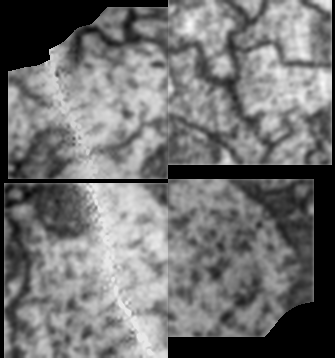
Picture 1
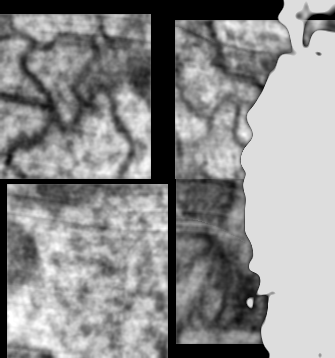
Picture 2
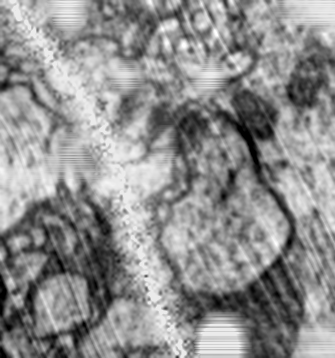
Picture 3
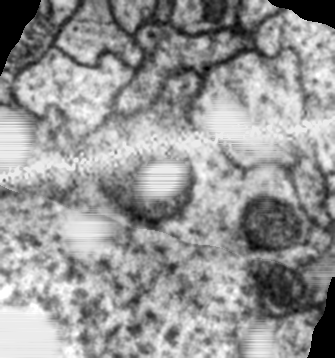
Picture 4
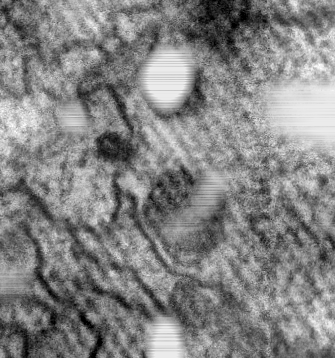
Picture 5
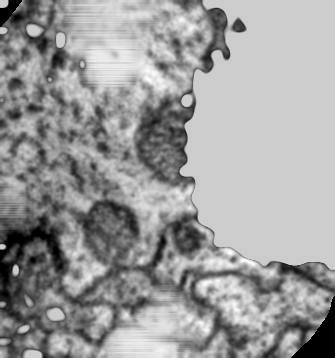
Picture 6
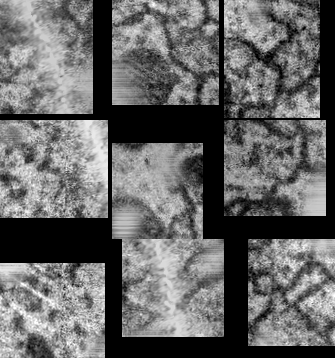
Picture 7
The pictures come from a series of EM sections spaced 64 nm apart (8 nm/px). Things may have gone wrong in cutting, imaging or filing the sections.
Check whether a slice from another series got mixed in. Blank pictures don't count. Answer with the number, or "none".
3

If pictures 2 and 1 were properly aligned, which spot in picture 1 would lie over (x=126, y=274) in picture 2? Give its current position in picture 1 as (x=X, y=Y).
(x=108, y=311)

